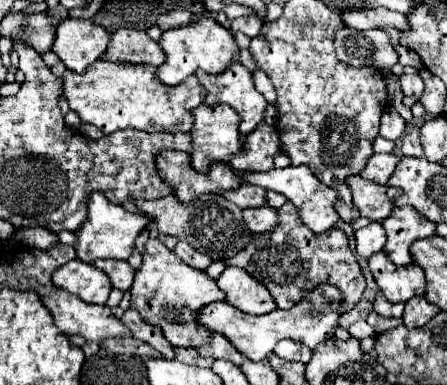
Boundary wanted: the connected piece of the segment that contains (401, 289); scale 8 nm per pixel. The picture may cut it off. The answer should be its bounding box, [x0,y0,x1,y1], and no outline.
[369,251,425,303]

